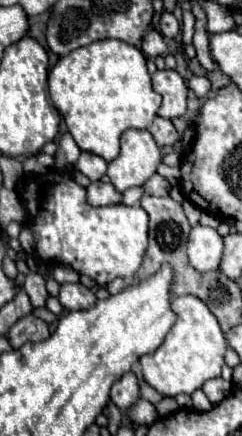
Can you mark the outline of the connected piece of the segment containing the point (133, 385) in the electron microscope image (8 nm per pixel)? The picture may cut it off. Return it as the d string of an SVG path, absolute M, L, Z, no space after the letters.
M132 371L124 373L110 391L110 399L122 409L126 411L128 407L132 407L138 399L140 399L140 387L138 387L138 379Z

